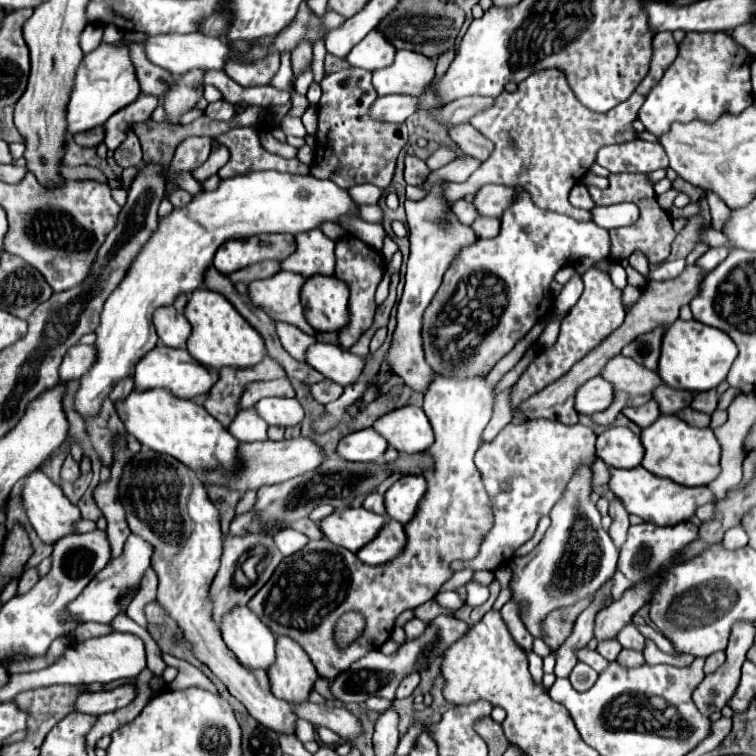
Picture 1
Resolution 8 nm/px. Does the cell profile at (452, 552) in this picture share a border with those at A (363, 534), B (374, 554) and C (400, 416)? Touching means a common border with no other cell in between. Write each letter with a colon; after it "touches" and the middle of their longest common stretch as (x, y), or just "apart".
A: touches (340, 545)
B: touches (391, 561)
C: touches (431, 428)

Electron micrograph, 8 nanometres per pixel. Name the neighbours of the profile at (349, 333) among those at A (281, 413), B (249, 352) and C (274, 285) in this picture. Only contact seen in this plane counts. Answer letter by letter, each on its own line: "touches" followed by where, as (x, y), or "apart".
A: apart
B: apart
C: apart

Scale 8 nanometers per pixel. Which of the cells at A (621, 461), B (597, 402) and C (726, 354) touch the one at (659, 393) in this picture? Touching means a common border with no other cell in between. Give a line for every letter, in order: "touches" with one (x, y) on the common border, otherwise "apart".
A: apart
B: apart
C: touches (678, 387)

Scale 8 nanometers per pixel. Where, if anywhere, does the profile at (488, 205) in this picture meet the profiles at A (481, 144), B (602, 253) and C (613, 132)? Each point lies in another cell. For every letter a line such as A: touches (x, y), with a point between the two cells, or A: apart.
A: apart
B: touches (510, 202)
C: touches (494, 183)

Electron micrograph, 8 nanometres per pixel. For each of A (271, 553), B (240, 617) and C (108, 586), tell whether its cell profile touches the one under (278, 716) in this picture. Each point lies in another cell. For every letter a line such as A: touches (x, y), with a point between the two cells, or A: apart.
A: touches (211, 583)
B: touches (234, 654)
C: touches (148, 543)

